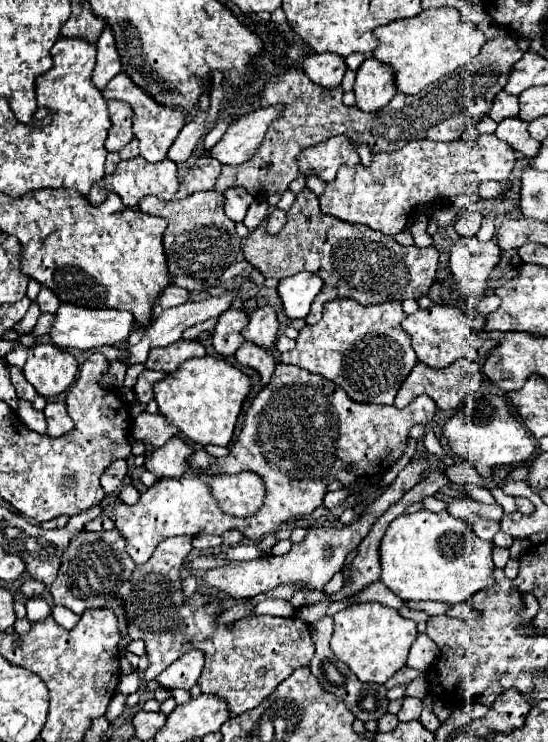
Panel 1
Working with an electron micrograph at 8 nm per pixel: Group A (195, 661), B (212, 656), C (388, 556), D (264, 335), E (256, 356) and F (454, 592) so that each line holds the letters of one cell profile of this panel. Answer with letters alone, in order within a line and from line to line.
A
B
C F
D
E

